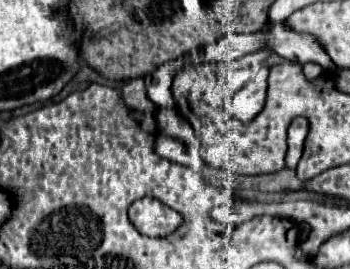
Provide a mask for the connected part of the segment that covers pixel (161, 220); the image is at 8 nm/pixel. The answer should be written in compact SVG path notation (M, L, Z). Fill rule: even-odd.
M143 197L129 207L129 219L135 229L149 237L163 237L181 225L181 215L153 197Z

